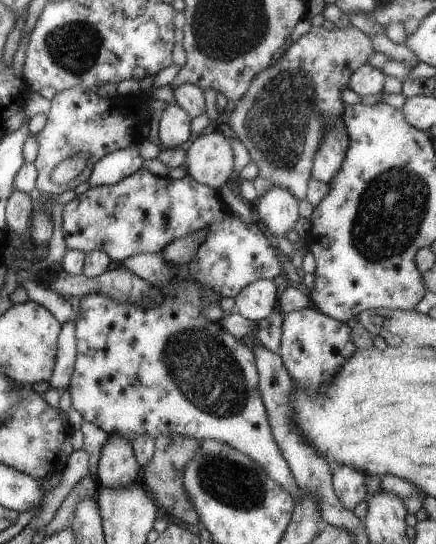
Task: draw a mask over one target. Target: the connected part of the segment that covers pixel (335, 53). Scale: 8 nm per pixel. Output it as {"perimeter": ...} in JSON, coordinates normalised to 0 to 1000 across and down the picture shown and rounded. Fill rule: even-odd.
{"perimeter":[[[716,48],[706,61],[672,75],[665,86],[651,92],[642,112],[587,134],[573,164],[560,169],[550,186],[541,186],[521,237],[560,265],[596,311],[580,333],[592,366],[619,344],[651,344],[688,368],[702,364],[706,333],[716,325],[720,285],[739,259],[739,237],[757,230],[757,222],[766,222],[771,215],[787,215],[791,189],[780,175],[800,160],[807,134],[839,118],[839,108],[853,97],[860,97],[853,64],[835,63],[814,48],[796,55]]]}

